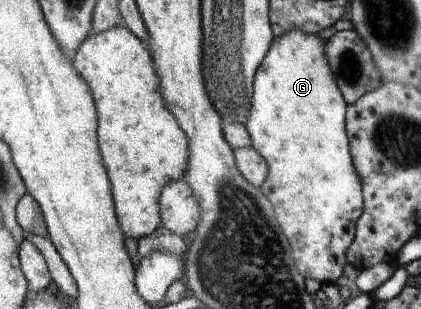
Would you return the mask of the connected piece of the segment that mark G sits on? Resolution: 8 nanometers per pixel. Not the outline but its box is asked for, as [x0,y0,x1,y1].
[245,29,363,284]

